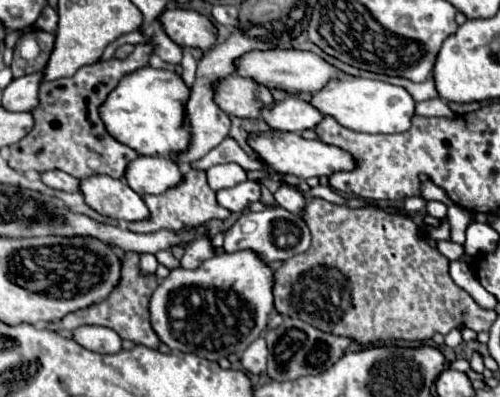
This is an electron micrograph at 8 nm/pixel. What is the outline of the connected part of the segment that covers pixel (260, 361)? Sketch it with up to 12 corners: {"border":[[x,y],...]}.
{"border":[[255,339],[241,355],[245,371],[267,367],[265,339]]}

